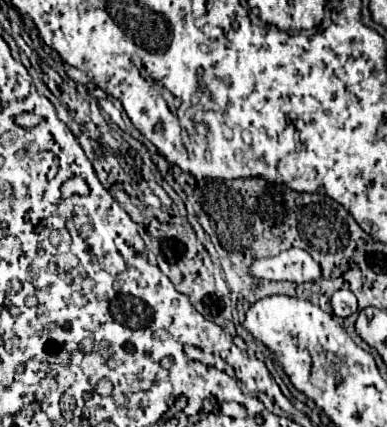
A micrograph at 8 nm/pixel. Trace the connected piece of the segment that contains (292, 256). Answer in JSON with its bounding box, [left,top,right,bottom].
[248,248,321,284]

